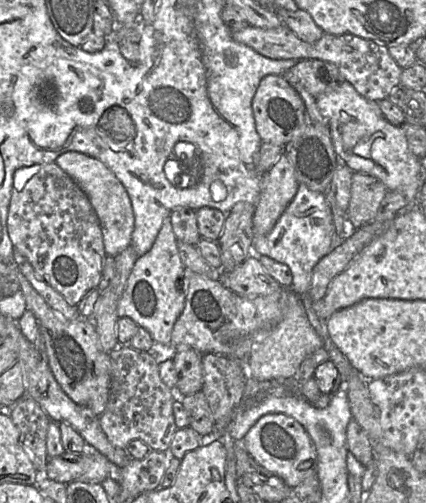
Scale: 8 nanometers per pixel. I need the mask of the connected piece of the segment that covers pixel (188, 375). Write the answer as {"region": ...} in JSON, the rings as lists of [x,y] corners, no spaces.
{"region":[[[177,347],[173,364],[177,373],[176,390],[182,396],[201,391],[203,385],[202,354],[190,347]]]}

